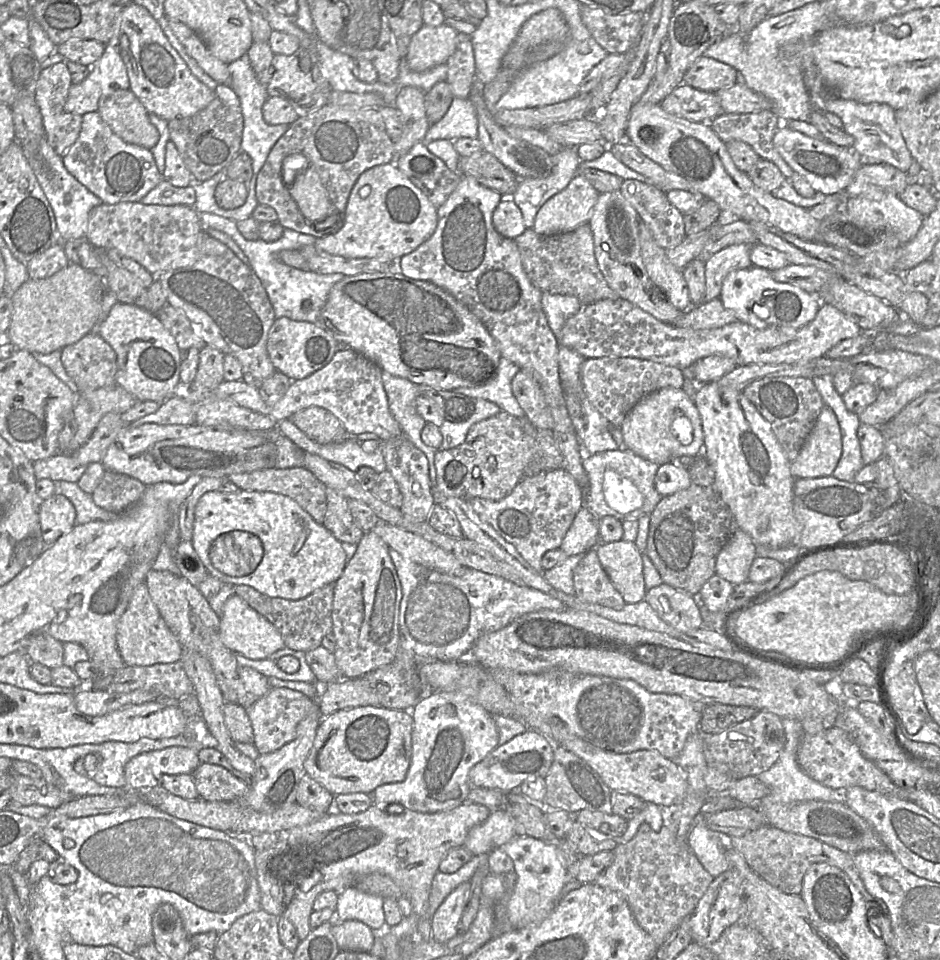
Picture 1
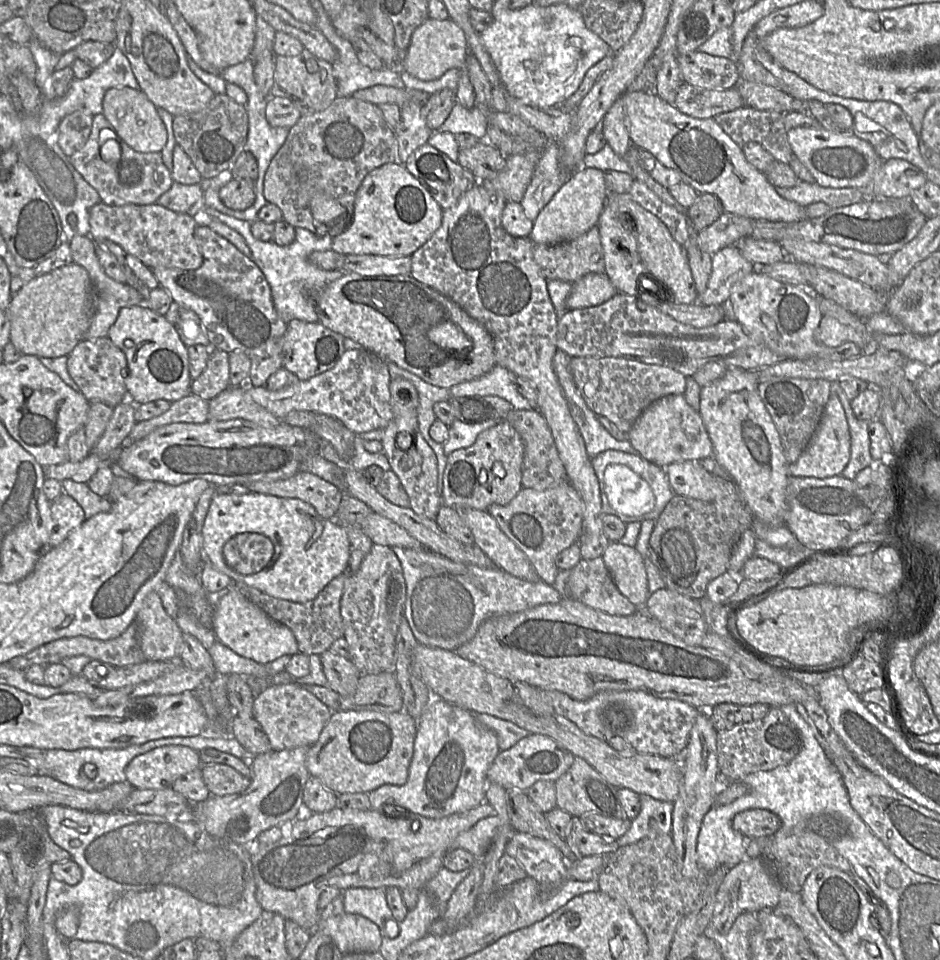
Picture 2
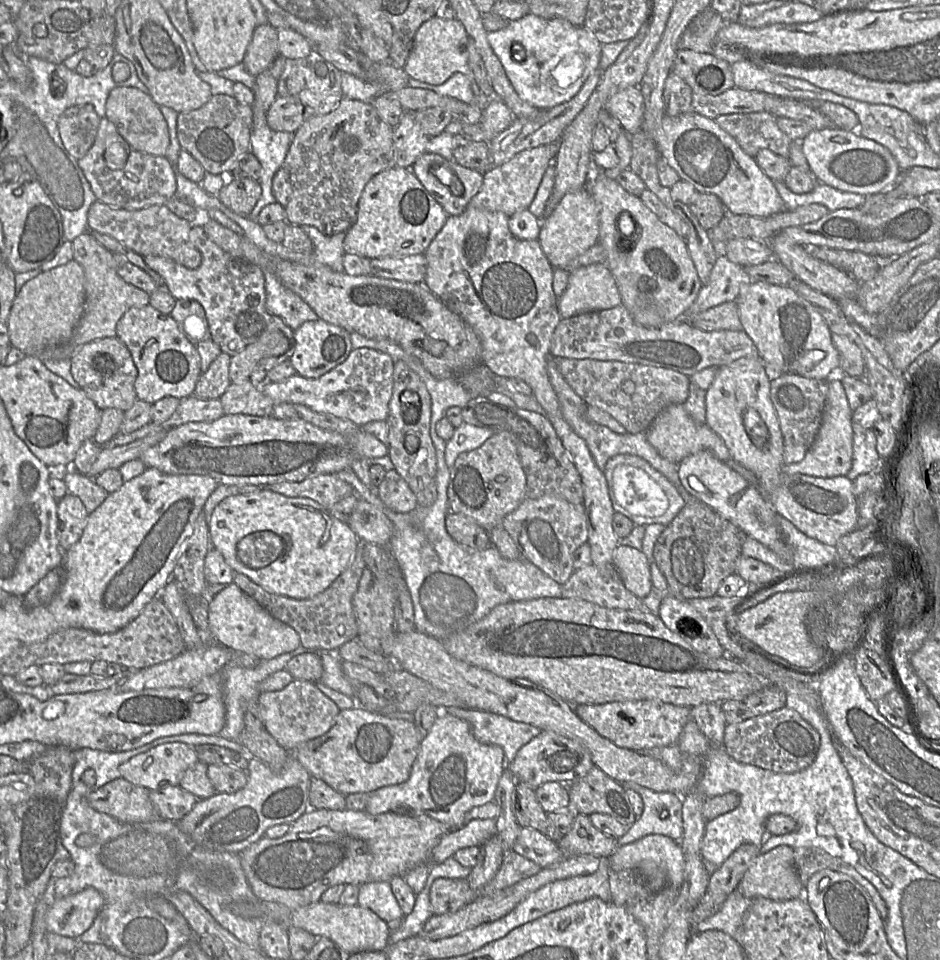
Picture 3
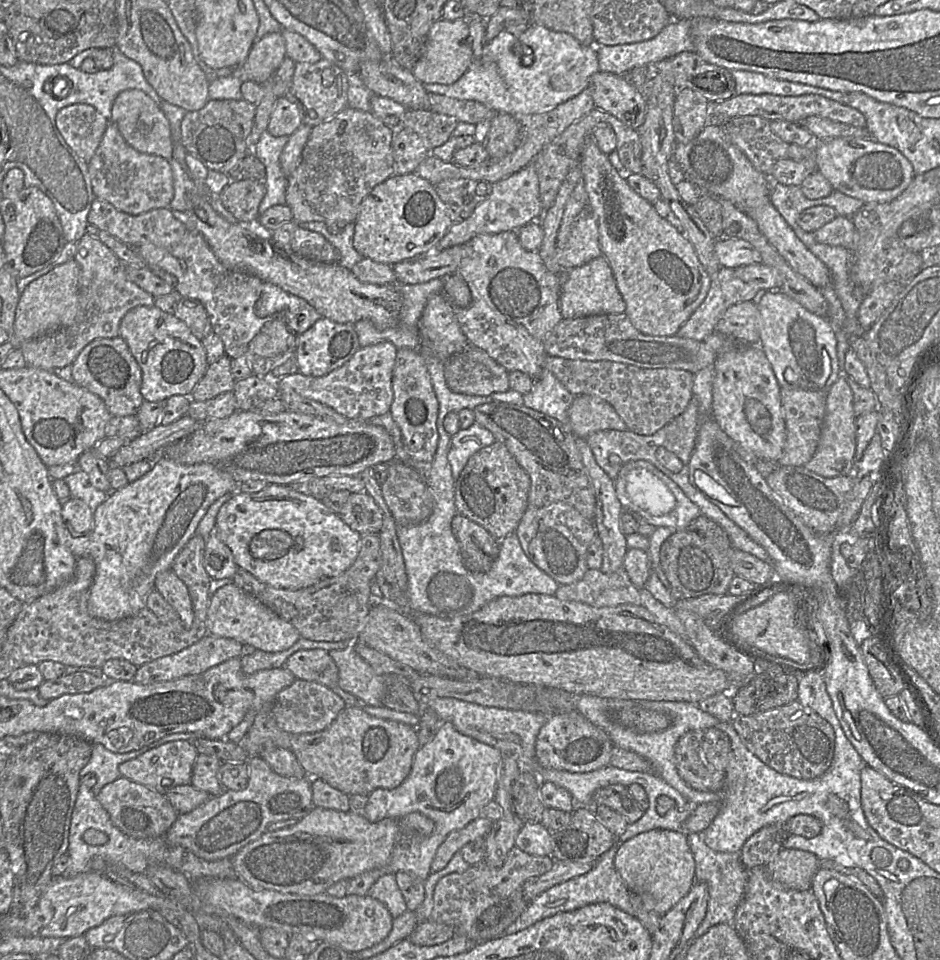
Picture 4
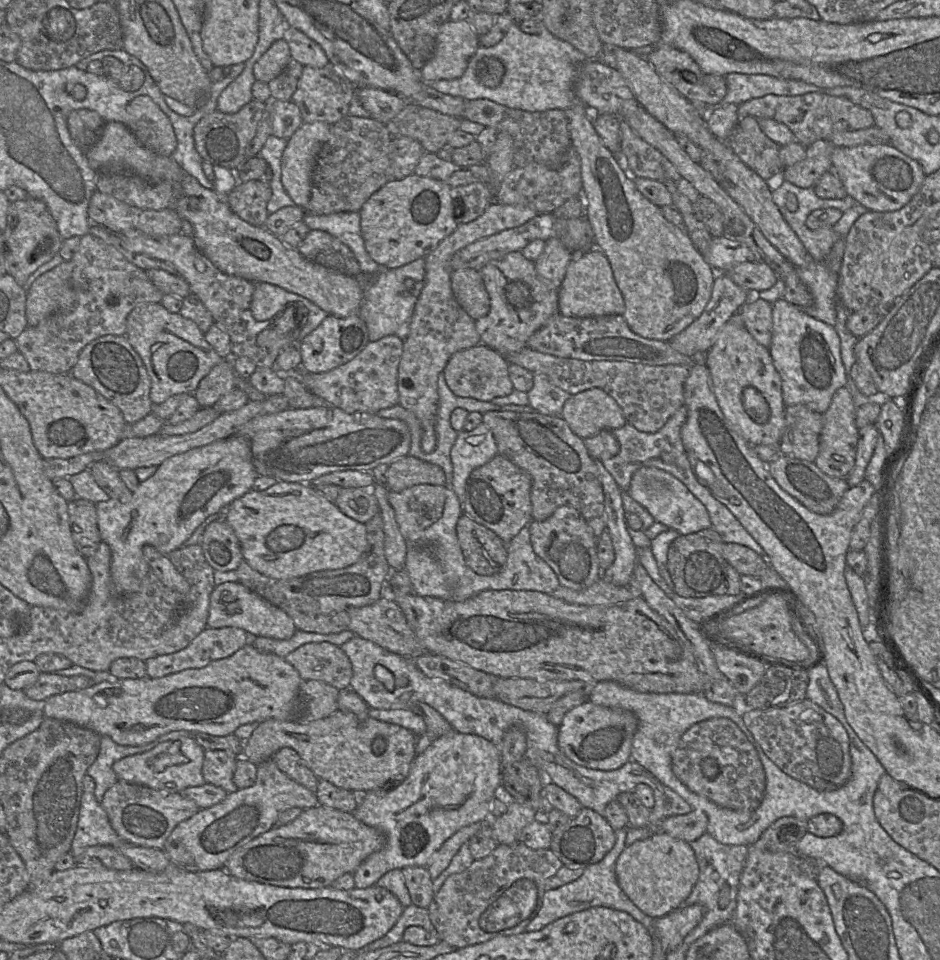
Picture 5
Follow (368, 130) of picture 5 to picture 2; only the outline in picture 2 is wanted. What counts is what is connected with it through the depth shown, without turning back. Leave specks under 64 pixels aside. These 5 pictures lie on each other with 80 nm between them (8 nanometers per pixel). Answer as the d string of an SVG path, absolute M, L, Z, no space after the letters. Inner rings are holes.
M337 97L328 108L300 117L289 129L284 144L267 168L263 195L268 203L280 208L283 221L294 228L304 228L317 236L324 236L328 227L313 218L310 210L312 196L325 193L344 207L344 220L349 227L353 219L355 195L363 179L369 172L387 163L397 163L397 142L395 131L384 120L379 106L353 97Z

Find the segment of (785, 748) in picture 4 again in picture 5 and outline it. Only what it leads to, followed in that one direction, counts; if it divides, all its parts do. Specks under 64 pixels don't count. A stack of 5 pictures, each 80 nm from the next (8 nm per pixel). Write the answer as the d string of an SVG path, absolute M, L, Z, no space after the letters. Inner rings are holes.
M803 699L784 708L743 708L742 718L764 754L790 777L818 791L838 789L850 779L848 734L839 720L811 700Z

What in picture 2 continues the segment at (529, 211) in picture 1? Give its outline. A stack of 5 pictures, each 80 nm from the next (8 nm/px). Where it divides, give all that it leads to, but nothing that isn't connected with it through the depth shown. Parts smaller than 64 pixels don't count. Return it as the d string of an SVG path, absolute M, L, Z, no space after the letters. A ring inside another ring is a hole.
M547 141L520 202L525 215L533 222L572 174L561 167L559 154L559 143Z

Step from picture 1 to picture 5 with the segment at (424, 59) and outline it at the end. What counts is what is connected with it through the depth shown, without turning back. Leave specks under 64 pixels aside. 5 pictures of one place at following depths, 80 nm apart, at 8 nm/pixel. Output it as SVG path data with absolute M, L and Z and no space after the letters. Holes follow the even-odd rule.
M468 20L447 21L439 29L433 56L420 69L424 83L437 80L453 80L462 76L469 59L480 46L480 37L474 31Z

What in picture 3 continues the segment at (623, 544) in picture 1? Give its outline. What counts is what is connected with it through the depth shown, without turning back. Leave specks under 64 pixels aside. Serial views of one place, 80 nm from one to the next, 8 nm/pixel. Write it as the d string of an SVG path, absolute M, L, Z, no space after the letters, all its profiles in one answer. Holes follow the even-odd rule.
M619 544L613 552L611 563L631 593L640 599L649 594L652 589L650 566L641 550Z

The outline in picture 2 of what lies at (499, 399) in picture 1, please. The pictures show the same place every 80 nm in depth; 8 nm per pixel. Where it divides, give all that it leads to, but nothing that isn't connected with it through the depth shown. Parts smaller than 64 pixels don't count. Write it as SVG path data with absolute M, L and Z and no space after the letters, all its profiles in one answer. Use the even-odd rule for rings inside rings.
M495 365L487 374L450 388L452 397L498 396L508 401L513 409L528 410L531 405L515 387L516 376L503 366Z

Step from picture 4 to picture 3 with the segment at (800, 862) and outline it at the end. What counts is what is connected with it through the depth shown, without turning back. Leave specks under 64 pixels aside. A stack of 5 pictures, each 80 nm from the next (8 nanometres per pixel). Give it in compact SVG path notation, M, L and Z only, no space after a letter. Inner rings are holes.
M781 845L760 854L740 880L736 890L749 899L764 897L776 901L790 900L804 895L804 882L794 864L794 849Z

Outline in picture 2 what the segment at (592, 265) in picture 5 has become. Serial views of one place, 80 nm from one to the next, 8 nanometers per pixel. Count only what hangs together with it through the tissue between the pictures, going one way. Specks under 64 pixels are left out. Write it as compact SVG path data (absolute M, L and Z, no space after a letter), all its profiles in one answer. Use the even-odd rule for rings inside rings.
M589 273L572 283L568 310L600 305L619 293L605 273Z

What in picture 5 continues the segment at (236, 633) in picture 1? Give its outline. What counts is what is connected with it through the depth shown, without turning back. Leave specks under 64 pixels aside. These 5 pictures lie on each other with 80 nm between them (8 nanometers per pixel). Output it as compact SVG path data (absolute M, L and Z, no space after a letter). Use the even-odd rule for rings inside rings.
M237 581L214 587L210 595L207 627L237 627L245 630L250 637L264 636L280 640L291 638L297 630L292 618L284 610Z

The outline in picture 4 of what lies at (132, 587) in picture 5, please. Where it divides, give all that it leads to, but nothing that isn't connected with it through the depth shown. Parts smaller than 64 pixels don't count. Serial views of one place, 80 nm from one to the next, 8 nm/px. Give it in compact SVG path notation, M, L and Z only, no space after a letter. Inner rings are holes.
M156 457L152 468L145 475L123 488L109 492L106 500L93 512L88 555L93 559L96 570L87 594L89 613L99 619L114 621L139 612L149 593L155 589L157 575L172 569L175 558L195 534L210 505L237 489L238 484L232 476L212 464L185 465L167 457Z

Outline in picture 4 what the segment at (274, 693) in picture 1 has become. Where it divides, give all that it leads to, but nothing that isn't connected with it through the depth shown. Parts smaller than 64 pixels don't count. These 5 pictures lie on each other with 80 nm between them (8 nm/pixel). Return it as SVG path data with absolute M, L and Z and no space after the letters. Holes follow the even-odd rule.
M295 679L290 686L276 695L269 712L281 729L302 734L324 730L345 708L344 700L327 686L313 681Z

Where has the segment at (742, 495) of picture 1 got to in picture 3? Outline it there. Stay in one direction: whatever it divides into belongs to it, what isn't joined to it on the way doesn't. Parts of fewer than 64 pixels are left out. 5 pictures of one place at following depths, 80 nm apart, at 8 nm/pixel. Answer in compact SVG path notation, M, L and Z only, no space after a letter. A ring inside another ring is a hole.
M741 358L721 366L705 391L705 424L725 443L734 461L751 471L770 500L783 473L783 436L770 400L770 378L761 359Z

